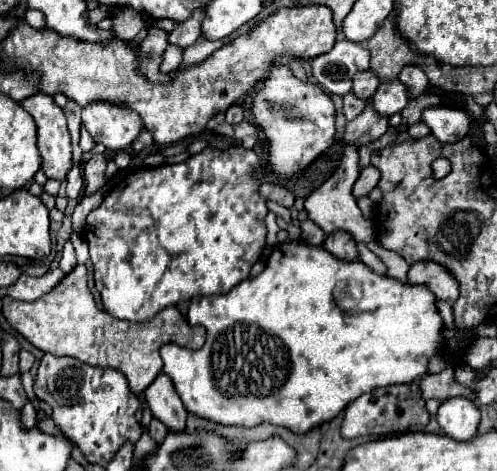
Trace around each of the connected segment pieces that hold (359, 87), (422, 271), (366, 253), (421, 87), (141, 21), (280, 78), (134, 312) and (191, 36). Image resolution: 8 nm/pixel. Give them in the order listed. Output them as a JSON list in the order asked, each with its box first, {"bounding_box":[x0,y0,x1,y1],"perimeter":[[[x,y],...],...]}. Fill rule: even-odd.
[{"bounding_box":[352,70,380,98],"perimeter":[[[362,70],[360,74],[356,74],[354,80],[354,86],[352,86],[352,92],[358,96],[358,98],[370,98],[376,88],[380,86],[380,78],[376,78],[376,74],[372,74],[372,70]]]},{"bounding_box":[408,260,460,306],"perimeter":[[[420,260],[410,266],[408,276],[410,276],[408,278],[410,284],[426,284],[438,300],[444,300],[450,306],[452,306],[452,302],[456,302],[456,294],[460,294],[456,279],[438,262]]]},{"bounding_box":[356,242,386,274],"perimeter":[[[358,242],[356,246],[358,246],[358,254],[360,254],[360,260],[362,260],[366,266],[370,266],[372,270],[376,270],[378,274],[386,274],[386,266],[382,264],[382,260],[380,260],[376,254],[372,254],[364,242],[362,242],[362,244]]]},{"bounding_box":[400,64,428,98],"perimeter":[[[412,64],[412,66],[404,66],[404,70],[400,72],[400,82],[404,82],[404,84],[410,88],[412,98],[420,96],[420,94],[426,90],[426,86],[428,86],[428,78],[426,78],[426,74],[424,74],[422,68],[418,68],[416,64]]]},{"bounding_box":[112,6,152,42],"perimeter":[[[126,6],[116,8],[112,12],[112,20],[114,20],[114,26],[112,26],[114,34],[126,42],[136,38],[144,28],[152,26],[150,18],[144,18],[138,10],[130,10],[130,6],[128,8]]]},{"bounding_box":[254,66,334,178],"perimeter":[[[274,66],[264,88],[254,96],[254,118],[264,128],[268,142],[268,160],[264,168],[280,178],[300,174],[316,156],[334,142],[334,104],[330,96],[314,82],[300,82],[290,68]]]},{"bounding_box":[84,146,268,322],"perimeter":[[[240,146],[240,150],[218,150],[218,148],[206,148],[196,156],[190,156],[184,162],[178,164],[162,164],[156,168],[144,168],[122,182],[118,182],[102,200],[102,204],[92,210],[86,218],[86,228],[84,228],[84,238],[90,244],[90,258],[94,264],[94,280],[96,280],[96,290],[102,296],[104,310],[120,320],[128,322],[146,322],[152,320],[160,310],[164,310],[170,304],[178,304],[182,300],[190,300],[192,296],[208,296],[208,294],[226,294],[230,292],[236,284],[246,280],[250,276],[250,270],[258,256],[262,254],[262,248],[266,244],[266,224],[264,218],[268,214],[266,200],[260,196],[258,188],[262,182],[262,162],[260,158],[252,152]]]},{"bounding_box":[170,8,206,48],"perimeter":[[[202,8],[194,10],[194,14],[188,18],[188,22],[182,22],[176,26],[176,30],[170,32],[170,44],[178,44],[182,48],[192,46],[202,36],[202,22],[206,14]]]}]

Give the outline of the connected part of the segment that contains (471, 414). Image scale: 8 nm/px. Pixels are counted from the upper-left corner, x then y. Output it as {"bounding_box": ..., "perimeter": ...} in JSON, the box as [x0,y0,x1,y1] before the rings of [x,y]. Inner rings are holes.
{"bounding_box":[436,396,480,442],"perimeter":[[[456,396],[440,404],[436,420],[440,424],[440,430],[446,436],[464,442],[476,436],[478,422],[480,422],[480,410],[472,400]]]}

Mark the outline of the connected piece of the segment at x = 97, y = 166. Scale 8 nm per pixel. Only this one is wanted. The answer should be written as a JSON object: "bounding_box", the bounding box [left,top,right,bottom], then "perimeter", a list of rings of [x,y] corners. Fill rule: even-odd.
{"bounding_box":[84,154,108,196],"perimeter":[[[94,154],[84,164],[84,196],[92,196],[108,184],[106,178],[106,156]]]}

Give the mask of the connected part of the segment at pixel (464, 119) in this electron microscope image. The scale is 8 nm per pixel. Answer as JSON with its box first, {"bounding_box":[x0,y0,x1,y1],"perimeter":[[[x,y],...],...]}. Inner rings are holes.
{"bounding_box":[422,106,470,142],"perimeter":[[[444,106],[426,108],[422,112],[422,122],[430,128],[430,132],[440,142],[456,142],[462,136],[466,136],[470,128],[468,112],[456,108],[444,108]]]}

